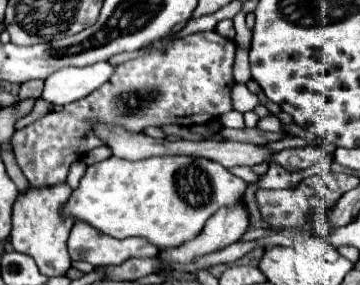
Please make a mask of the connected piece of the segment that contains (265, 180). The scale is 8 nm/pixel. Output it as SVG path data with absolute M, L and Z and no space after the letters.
M270 165L268 173L264 177L260 177L258 187L270 187L270 189L288 189L288 187L296 187L300 181L304 179L304 171L298 173L290 173L278 165Z

